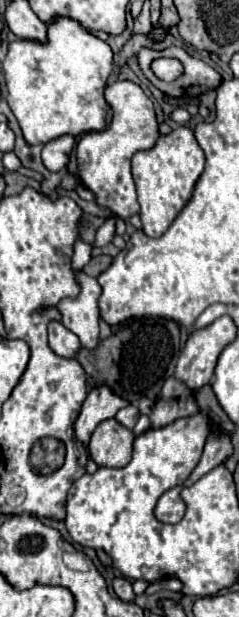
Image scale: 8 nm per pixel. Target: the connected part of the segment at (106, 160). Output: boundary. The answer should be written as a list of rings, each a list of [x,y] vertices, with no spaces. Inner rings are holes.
[[[115,80],[105,88],[105,100],[113,110],[113,120],[105,130],[87,132],[77,144],[79,180],[95,194],[95,200],[121,218],[139,214],[137,190],[131,174],[131,158],[139,150],[149,150],[159,138],[159,122],[153,102],[147,94],[129,80]]]

